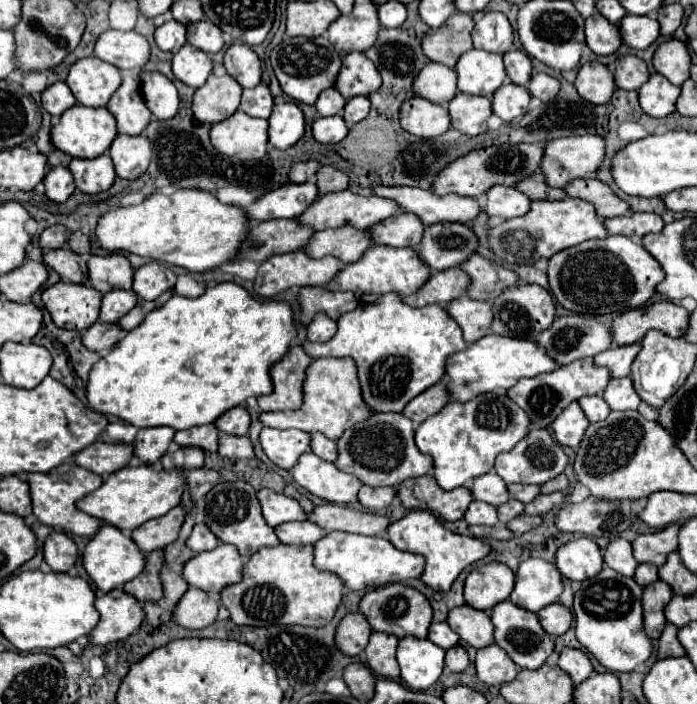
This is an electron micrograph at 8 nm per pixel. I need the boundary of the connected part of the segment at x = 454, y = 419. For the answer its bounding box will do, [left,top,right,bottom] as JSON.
[416,393,530,491]

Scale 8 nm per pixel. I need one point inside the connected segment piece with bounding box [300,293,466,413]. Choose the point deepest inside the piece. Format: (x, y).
(399, 351)

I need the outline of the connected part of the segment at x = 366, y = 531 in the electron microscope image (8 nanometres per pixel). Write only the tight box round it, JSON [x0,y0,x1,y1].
[306,503,388,535]

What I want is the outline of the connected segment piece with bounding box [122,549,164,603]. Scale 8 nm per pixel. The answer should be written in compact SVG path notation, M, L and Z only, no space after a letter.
M160 549L148 553L144 571L134 581L128 581L122 589L126 593L134 595L140 603L162 599L162 583L160 583L160 577L158 577L162 561L164 561L164 553Z

